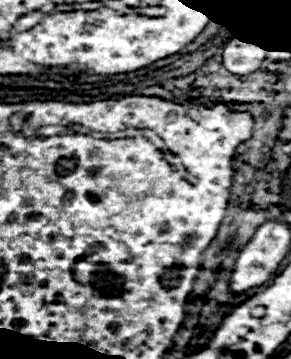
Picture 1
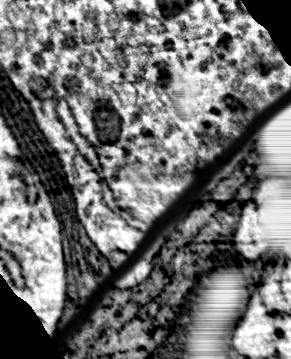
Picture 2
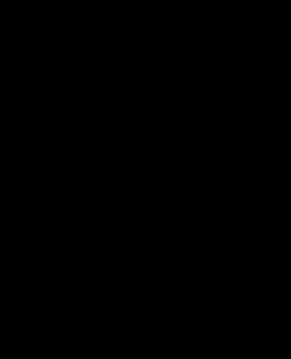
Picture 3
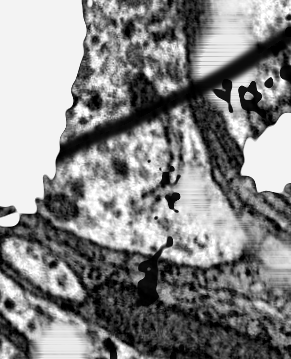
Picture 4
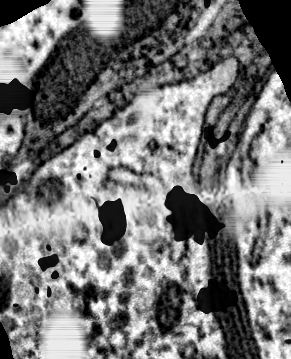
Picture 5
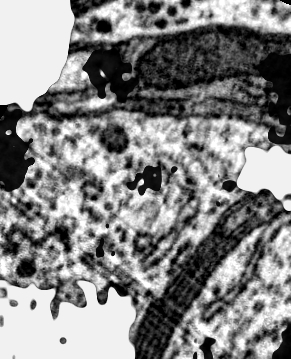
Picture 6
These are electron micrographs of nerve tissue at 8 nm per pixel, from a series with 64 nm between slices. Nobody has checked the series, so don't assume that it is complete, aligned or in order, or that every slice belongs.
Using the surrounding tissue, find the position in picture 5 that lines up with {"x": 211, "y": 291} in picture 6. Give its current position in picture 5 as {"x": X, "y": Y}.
{"x": 241, "y": 242}

